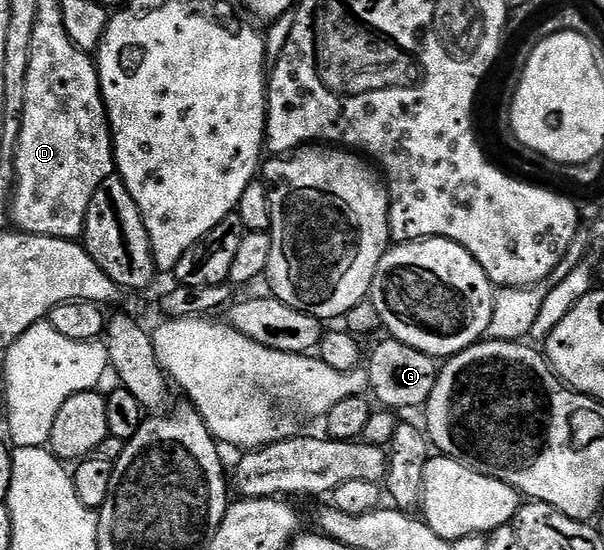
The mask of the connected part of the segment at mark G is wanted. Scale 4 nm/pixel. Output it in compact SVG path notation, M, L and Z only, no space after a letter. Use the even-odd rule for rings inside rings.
M385 337L385 342L380 342L372 350L372 355L366 358L366 382L370 387L371 397L377 403L381 402L381 407L387 408L392 412L401 412L400 410L416 410L427 407L428 398L434 392L434 384L438 373L437 359L432 358L426 352L418 352L418 348L410 348L410 344L399 342L397 338Z

